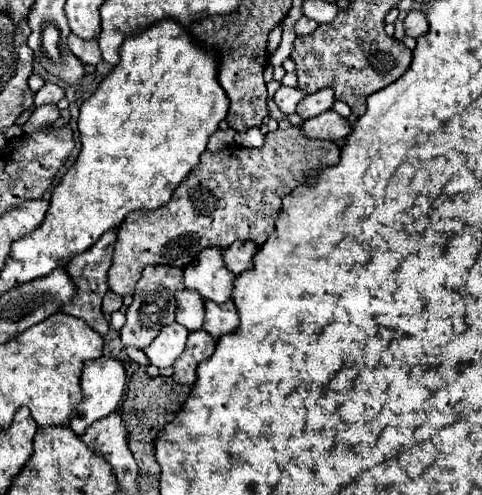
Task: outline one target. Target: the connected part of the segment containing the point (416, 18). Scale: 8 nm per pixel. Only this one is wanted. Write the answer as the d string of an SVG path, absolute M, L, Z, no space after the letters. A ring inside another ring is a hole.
M411 10L405 18L405 34L411 36L411 38L419 38L423 34L427 34L429 30L429 24L427 24L427 18L423 12L417 12L417 10Z

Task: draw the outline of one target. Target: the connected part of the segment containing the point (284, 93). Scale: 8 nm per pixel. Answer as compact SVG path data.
M281 86L281 88L275 92L275 96L273 96L275 104L277 104L277 106L281 108L281 112L285 112L285 114L293 114L295 108L297 108L297 104L299 104L303 98L305 98L305 92L301 92L299 88L289 88L289 86Z

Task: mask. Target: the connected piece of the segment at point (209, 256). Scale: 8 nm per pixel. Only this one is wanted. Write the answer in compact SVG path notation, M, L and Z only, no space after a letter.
M205 248L185 268L185 286L189 290L197 290L205 300L213 300L217 304L229 300L233 280L235 274L225 268L221 248Z

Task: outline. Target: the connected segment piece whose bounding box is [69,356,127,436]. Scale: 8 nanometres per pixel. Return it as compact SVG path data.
M101 356L101 358L95 358L95 360L89 360L85 362L85 368L83 368L83 376L81 376L81 390L83 390L83 400L69 424L69 428L81 436L85 432L85 428L105 416L109 416L111 412L115 412L117 404L121 402L123 398L123 390L125 390L125 382L127 382L127 376L125 376L125 368L123 364L117 360L117 358L109 358L109 356Z

